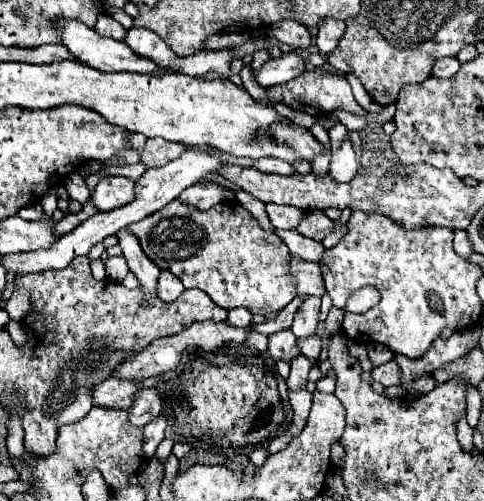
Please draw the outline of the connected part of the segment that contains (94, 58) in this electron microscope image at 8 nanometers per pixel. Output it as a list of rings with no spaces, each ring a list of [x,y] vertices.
[[[63,21],[63,31],[61,31],[61,41],[63,45],[85,65],[99,69],[99,71],[129,71],[129,73],[145,73],[145,75],[153,75],[153,73],[167,73],[167,69],[155,65],[151,59],[147,57],[139,57],[135,55],[129,45],[125,45],[123,41],[113,41],[109,37],[101,37],[97,35],[93,29],[89,29],[87,25],[79,23],[79,21]]]

